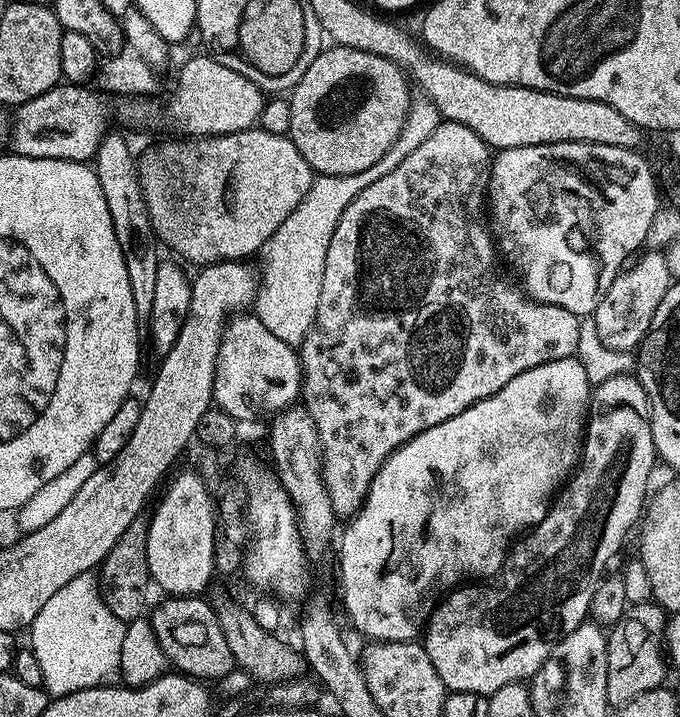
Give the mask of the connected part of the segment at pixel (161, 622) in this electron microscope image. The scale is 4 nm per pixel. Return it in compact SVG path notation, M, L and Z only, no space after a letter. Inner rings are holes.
M199 595L164 598L164 601L150 612L152 629L158 638L158 646L168 655L169 665L177 673L193 677L201 682L228 676L234 663L226 637L219 625L217 609L200 600Z

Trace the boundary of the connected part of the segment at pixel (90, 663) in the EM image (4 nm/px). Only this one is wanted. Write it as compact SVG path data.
M92 572L78 574L42 610L30 625L32 653L42 668L42 685L49 697L69 696L78 690L99 688L113 683L120 676L122 634L125 621L119 620L100 595L97 577Z

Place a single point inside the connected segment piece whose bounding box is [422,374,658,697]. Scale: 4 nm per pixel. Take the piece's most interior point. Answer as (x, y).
(481, 637)

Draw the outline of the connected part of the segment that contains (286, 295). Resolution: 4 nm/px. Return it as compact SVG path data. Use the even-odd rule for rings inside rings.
M416 102L408 111L408 122L404 125L402 134L370 170L362 170L353 176L321 176L317 175L313 179L310 190L306 198L302 200L278 226L278 230L266 245L268 252L268 269L262 272L262 283L259 285L254 301L254 315L274 334L277 338L282 338L282 342L293 346L304 343L308 337L308 331L312 329L312 323L316 320L318 310L318 298L322 294L322 274L326 270L326 250L330 246L330 238L350 202L354 202L356 195L366 186L378 182L406 154L418 150L430 134L442 123L439 110L429 102ZM311 232L316 232L316 236L311 236Z

